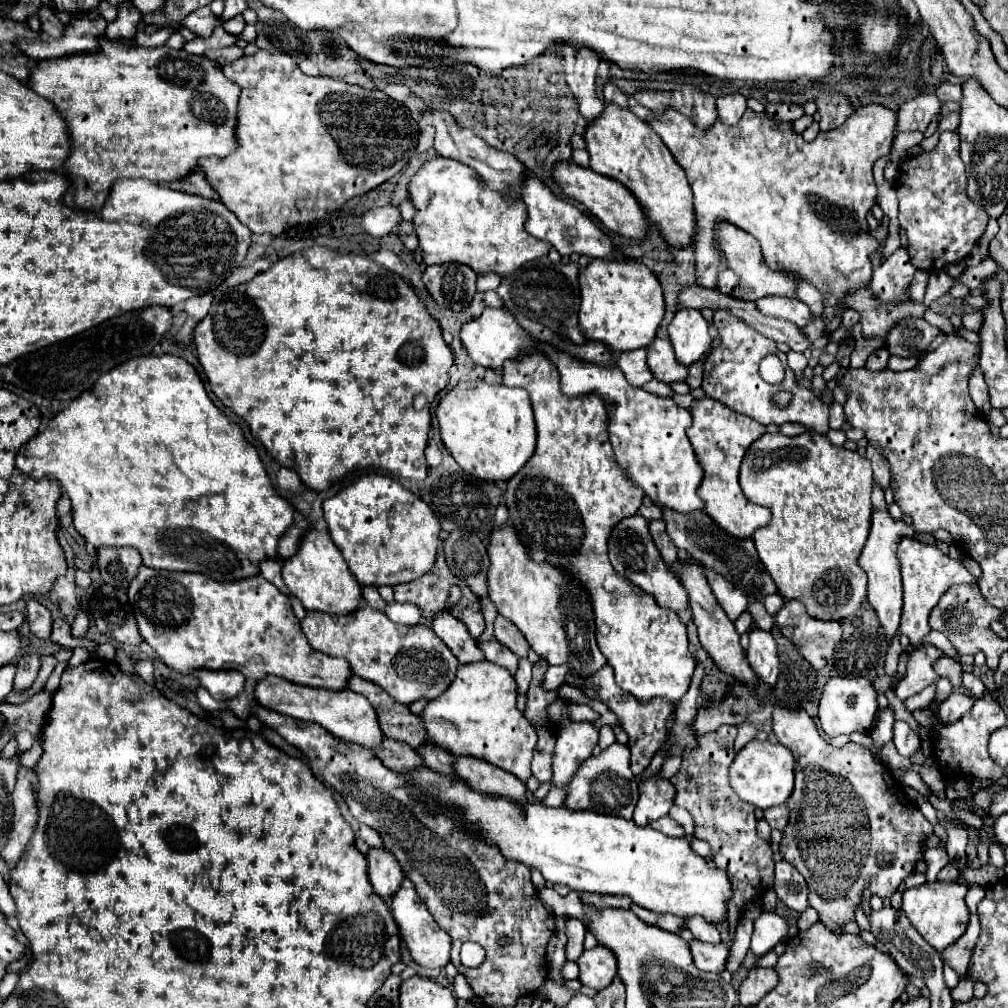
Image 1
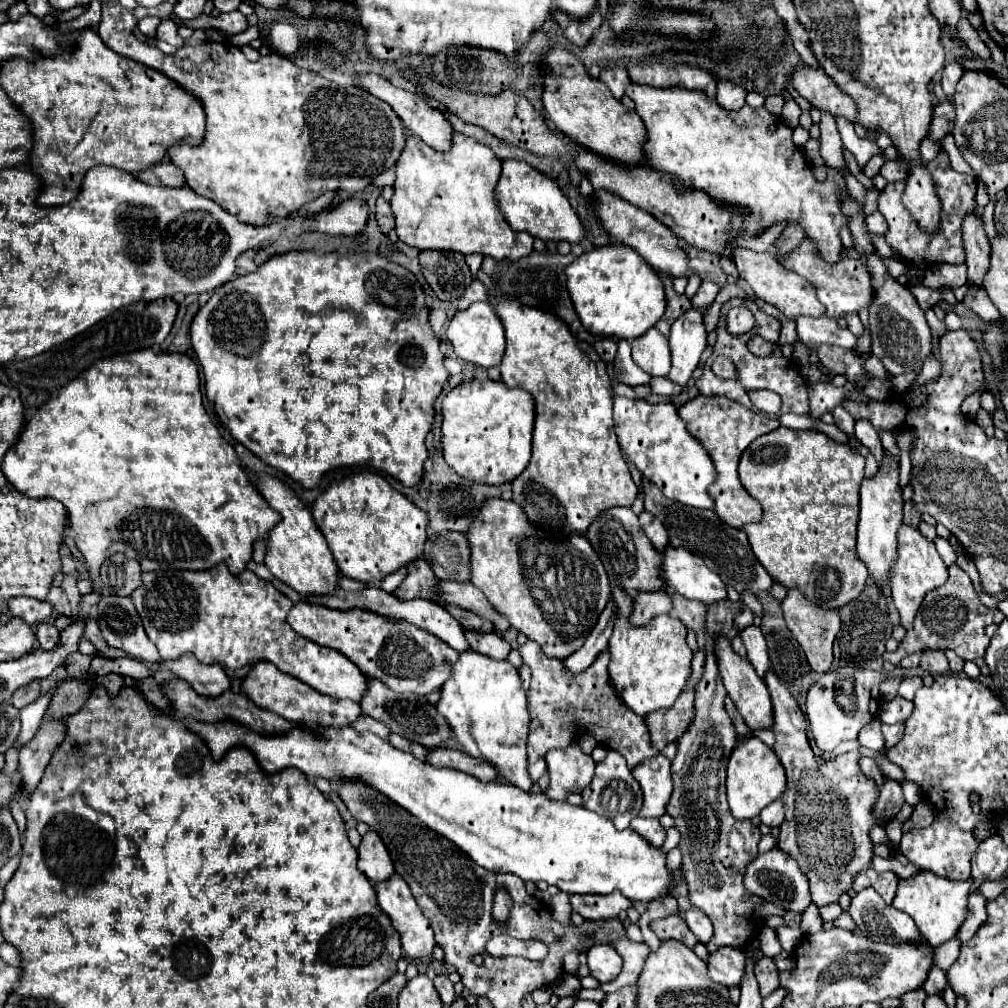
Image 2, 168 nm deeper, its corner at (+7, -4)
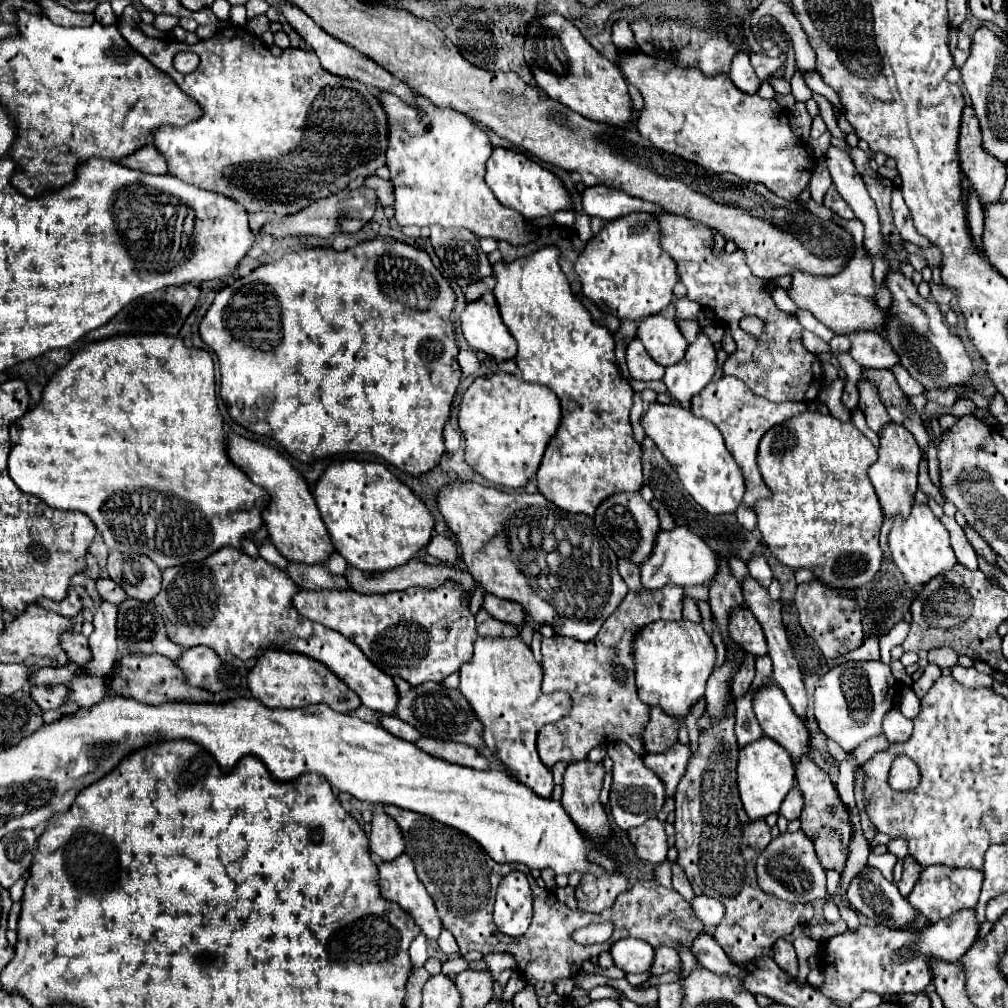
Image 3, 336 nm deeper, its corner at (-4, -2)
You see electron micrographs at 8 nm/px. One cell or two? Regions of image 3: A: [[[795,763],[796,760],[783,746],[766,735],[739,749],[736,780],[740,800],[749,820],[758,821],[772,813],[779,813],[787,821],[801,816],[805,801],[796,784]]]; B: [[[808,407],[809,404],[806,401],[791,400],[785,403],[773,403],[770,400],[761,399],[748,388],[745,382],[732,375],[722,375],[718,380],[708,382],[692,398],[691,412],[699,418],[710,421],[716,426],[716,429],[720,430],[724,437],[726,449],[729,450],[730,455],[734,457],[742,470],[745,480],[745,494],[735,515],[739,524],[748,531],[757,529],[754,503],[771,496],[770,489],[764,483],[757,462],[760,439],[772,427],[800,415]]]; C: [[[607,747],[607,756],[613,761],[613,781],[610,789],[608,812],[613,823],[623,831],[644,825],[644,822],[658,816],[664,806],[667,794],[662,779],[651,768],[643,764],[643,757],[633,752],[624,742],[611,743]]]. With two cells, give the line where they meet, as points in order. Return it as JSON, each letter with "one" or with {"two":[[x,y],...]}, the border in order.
{"A":{"two":[[796,784],[783,798],[778,810],[779,812]]},"B":"one","C":"one"}

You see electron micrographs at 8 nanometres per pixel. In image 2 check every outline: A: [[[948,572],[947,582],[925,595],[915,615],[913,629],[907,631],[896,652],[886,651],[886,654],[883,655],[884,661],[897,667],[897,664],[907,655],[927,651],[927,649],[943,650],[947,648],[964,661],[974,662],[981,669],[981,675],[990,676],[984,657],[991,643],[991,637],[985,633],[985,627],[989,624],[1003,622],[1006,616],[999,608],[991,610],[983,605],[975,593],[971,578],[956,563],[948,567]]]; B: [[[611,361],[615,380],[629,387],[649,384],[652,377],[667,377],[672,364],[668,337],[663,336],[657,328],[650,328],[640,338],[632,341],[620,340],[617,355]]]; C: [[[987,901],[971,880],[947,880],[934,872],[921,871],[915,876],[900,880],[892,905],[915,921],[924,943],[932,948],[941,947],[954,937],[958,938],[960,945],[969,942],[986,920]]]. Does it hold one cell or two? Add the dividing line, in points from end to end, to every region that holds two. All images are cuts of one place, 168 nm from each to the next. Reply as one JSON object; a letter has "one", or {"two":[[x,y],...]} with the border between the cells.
{"A":"one","B":{"two":[[630,341],[631,357],[634,363],[651,377]]},"C":{"two":[[975,888],[967,897],[965,917],[956,931],[956,936]]}}

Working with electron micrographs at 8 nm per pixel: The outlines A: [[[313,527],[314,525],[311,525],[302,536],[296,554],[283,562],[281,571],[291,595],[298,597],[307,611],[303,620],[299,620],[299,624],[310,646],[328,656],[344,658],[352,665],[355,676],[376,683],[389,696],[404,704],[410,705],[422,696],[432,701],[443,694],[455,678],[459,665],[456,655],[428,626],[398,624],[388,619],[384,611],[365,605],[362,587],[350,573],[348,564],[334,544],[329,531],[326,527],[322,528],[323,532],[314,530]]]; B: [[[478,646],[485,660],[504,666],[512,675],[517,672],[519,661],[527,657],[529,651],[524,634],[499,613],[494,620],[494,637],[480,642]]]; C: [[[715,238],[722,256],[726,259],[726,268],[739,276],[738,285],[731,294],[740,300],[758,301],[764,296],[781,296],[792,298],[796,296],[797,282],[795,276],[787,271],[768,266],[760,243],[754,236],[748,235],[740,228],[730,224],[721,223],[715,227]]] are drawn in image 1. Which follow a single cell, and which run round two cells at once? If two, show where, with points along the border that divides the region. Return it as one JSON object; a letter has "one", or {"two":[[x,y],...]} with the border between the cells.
{"A":{"two":[[363,604],[349,613],[344,613],[340,616],[318,610],[307,611]]},"B":{"two":[[493,638],[495,637],[503,643],[520,659]]},"C":"one"}

